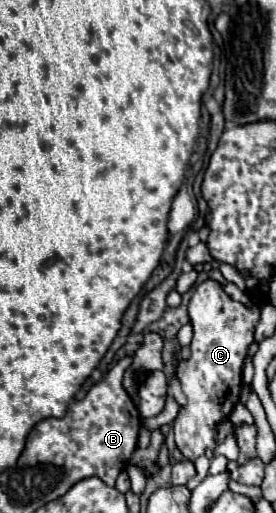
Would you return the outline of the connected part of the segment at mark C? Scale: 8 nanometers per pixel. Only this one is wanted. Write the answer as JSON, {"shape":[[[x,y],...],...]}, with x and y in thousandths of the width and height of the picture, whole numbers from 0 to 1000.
{"shape":[[[746,544],[710,559],[681,591],[681,610],[703,637],[688,673],[696,692],[681,704],[652,704],[645,715],[645,735],[681,786],[652,793],[630,817],[630,852],[652,883],[703,903],[754,871],[775,875],[790,867],[783,828],[826,817],[848,789],[870,782],[884,750],[877,712],[891,700],[891,680],[920,665],[920,641],[942,626],[942,598],[884,598],[870,587],[833,583],[790,548]]]}

